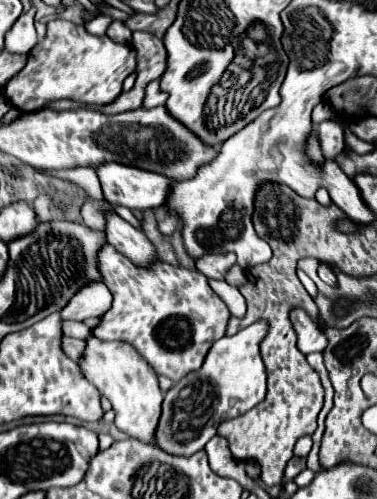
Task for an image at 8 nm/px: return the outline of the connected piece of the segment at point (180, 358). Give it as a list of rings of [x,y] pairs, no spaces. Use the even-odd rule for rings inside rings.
[[[105,244],[99,252],[99,270],[105,286],[113,294],[113,306],[101,318],[99,326],[93,328],[93,334],[107,342],[131,344],[147,360],[147,364],[151,364],[155,374],[163,374],[173,382],[179,382],[185,374],[197,370],[203,364],[211,344],[225,336],[231,312],[225,306],[225,302],[211,290],[207,276],[203,276],[201,272],[173,264],[155,264],[149,270],[137,268],[131,260],[121,256],[111,244]]]

